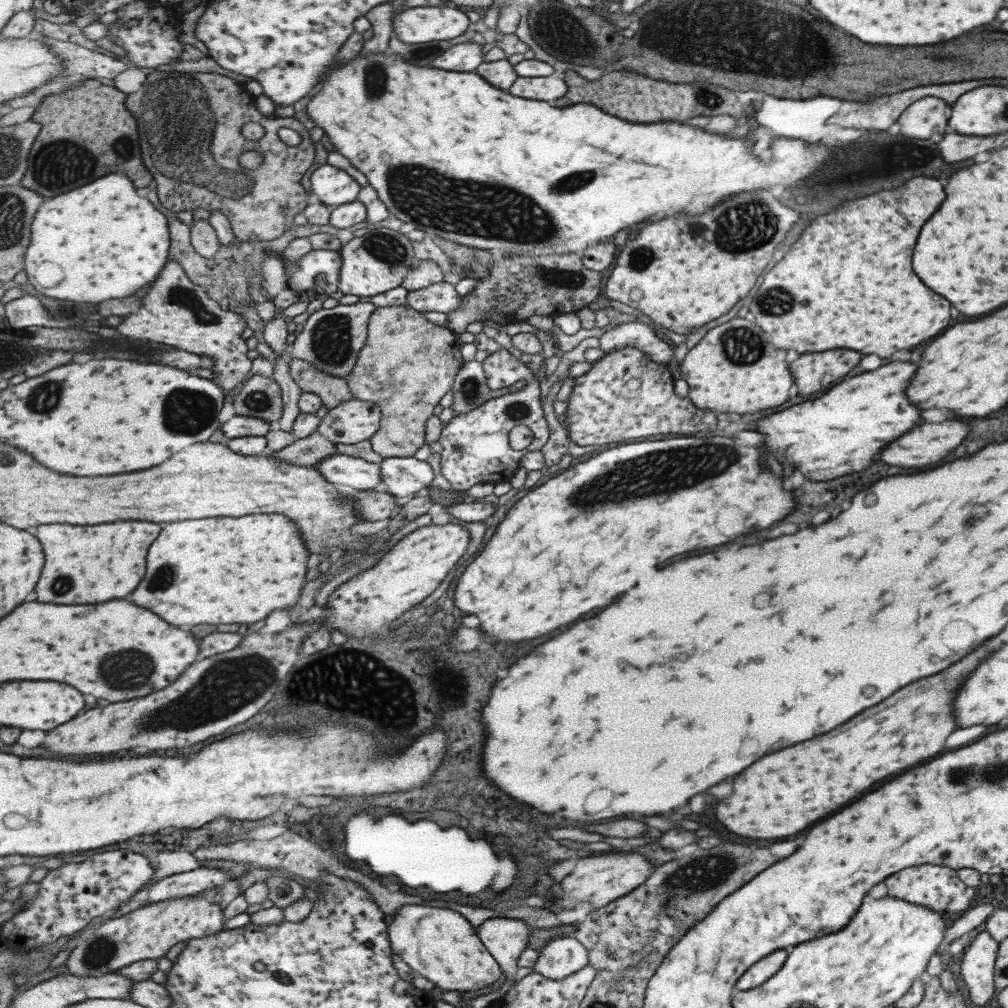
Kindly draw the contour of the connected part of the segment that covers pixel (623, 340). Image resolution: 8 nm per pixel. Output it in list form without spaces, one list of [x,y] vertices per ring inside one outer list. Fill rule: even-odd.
[[[643,322],[615,325],[611,331],[605,333],[601,340],[600,348],[603,348],[606,354],[633,347],[646,352],[654,361],[665,364],[673,356],[667,342],[661,340],[657,332]]]

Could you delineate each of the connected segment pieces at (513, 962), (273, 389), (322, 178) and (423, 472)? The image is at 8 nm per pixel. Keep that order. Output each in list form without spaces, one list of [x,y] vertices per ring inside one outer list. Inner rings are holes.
[[[491,918],[477,929],[489,953],[502,966],[505,978],[514,980],[520,967],[518,960],[529,946],[529,936],[534,928],[523,920]]]
[[[260,375],[249,377],[241,391],[234,396],[235,414],[266,420],[274,425],[281,420],[284,413],[283,389],[274,378]]]
[[[327,163],[317,168],[310,180],[314,198],[334,207],[354,203],[362,190],[351,174]]]
[[[413,457],[384,458],[380,465],[384,482],[382,489],[396,497],[417,494],[419,490],[427,488],[435,478],[429,462]]]

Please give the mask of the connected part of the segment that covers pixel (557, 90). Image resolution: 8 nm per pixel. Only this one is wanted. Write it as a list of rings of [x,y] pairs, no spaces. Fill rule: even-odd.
[[[555,74],[545,77],[519,77],[511,88],[514,95],[535,98],[535,100],[549,100],[553,103],[569,90],[563,78]]]

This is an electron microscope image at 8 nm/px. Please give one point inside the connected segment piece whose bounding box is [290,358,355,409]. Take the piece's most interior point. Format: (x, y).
(333, 390)

